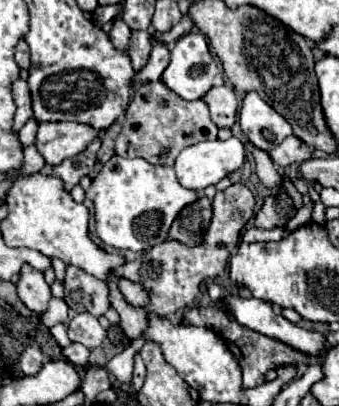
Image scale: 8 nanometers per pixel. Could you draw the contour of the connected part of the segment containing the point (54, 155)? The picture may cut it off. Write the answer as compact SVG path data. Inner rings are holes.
M45 122L39 124L35 146L45 158L45 164L57 166L63 160L83 152L95 136L97 132L91 126L77 122Z

